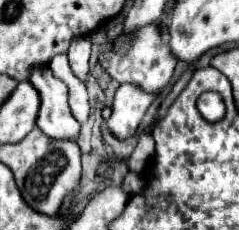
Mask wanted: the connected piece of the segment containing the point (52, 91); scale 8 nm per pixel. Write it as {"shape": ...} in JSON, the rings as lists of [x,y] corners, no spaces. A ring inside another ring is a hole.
{"shape":[[[48,66],[32,68],[28,82],[40,94],[36,126],[52,138],[76,140],[80,124],[76,122],[68,106],[68,86],[62,80],[58,80]]]}

